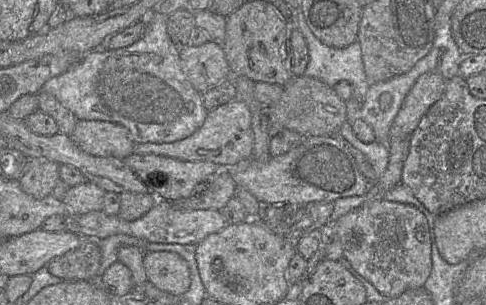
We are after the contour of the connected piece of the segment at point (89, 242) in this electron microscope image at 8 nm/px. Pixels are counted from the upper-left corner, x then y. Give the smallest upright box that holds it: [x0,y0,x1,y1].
[47,238,100,281]

